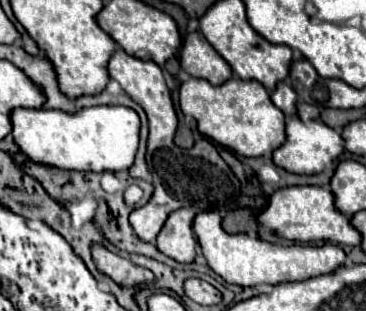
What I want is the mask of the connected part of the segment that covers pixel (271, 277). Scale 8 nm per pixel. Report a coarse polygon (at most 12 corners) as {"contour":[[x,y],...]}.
{"contour":[[218,212],[194,232],[228,284],[298,282],[344,264],[342,248],[228,234]]}

